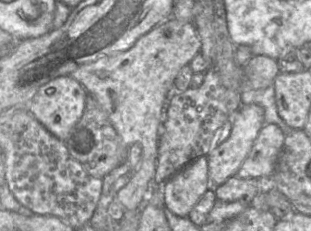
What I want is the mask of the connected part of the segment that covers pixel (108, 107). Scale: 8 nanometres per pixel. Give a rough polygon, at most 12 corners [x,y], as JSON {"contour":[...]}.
{"contour":[[170,16],[130,49],[69,75],[124,144],[142,149],[116,195],[138,208],[179,70],[200,53]]}

